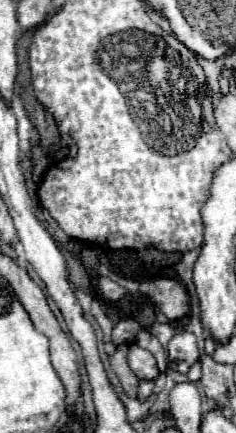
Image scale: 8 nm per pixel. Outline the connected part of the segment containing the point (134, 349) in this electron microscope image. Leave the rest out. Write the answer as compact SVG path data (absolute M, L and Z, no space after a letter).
M136 343L130 345L130 351L128 351L128 365L130 369L136 373L138 379L148 379L148 381L154 381L160 371L156 367L156 359L150 351L138 347Z

